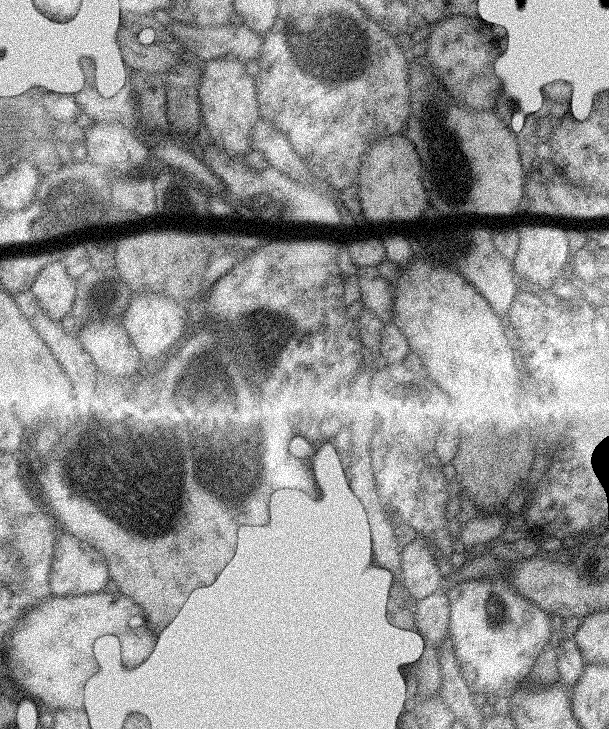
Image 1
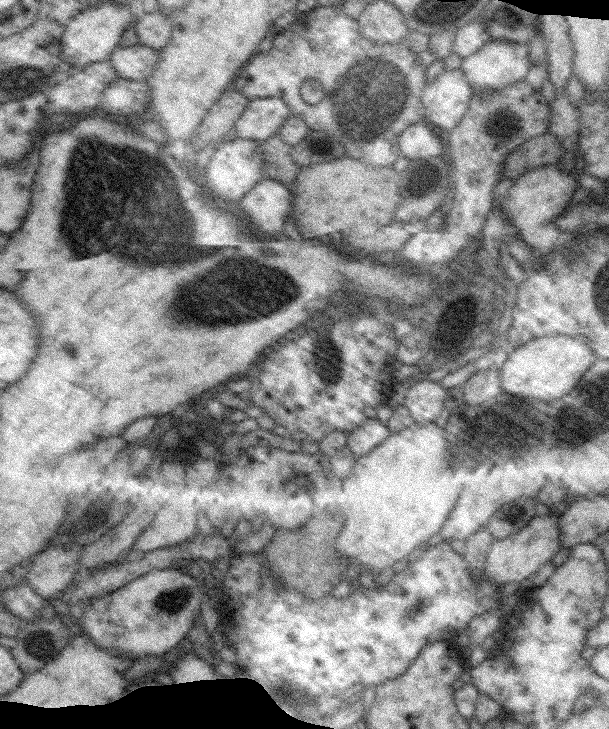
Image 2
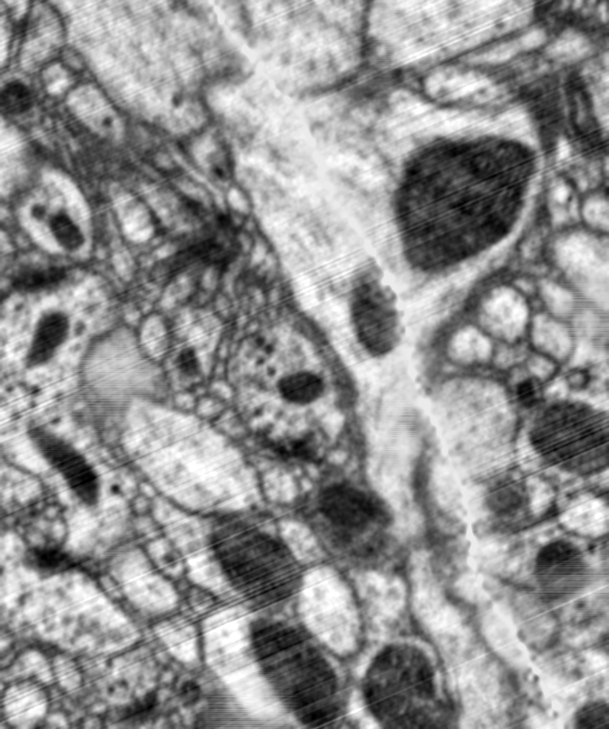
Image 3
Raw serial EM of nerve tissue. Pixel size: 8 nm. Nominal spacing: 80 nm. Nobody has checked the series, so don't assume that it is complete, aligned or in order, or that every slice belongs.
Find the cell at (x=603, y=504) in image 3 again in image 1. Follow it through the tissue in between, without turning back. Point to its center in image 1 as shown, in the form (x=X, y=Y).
(x=114, y=145)

